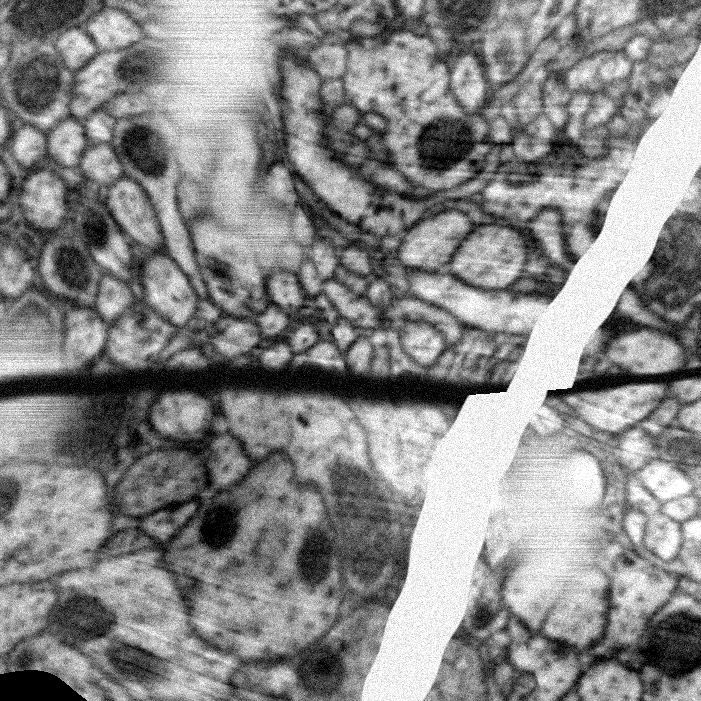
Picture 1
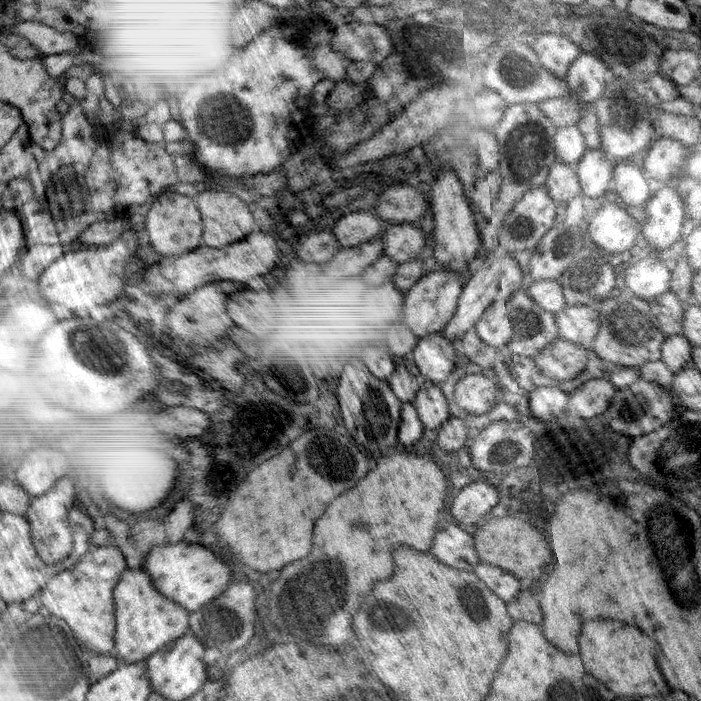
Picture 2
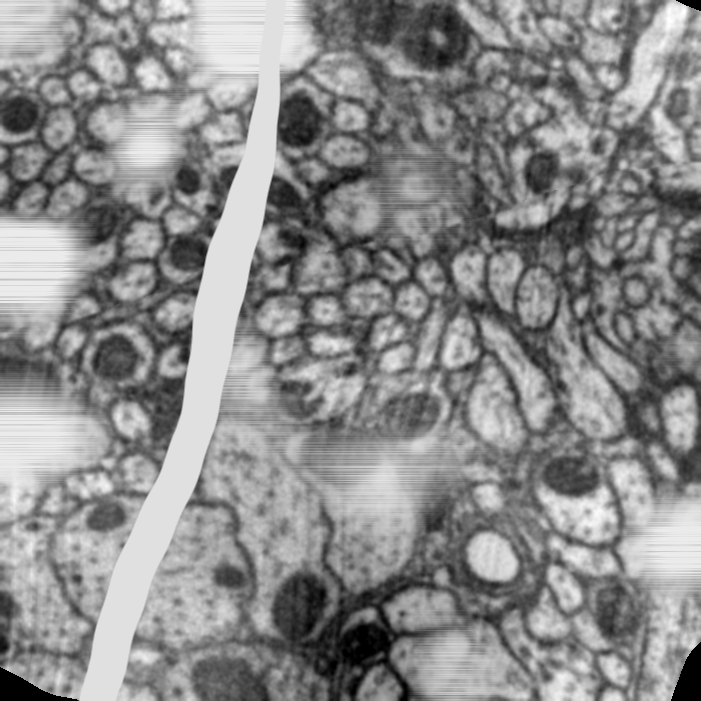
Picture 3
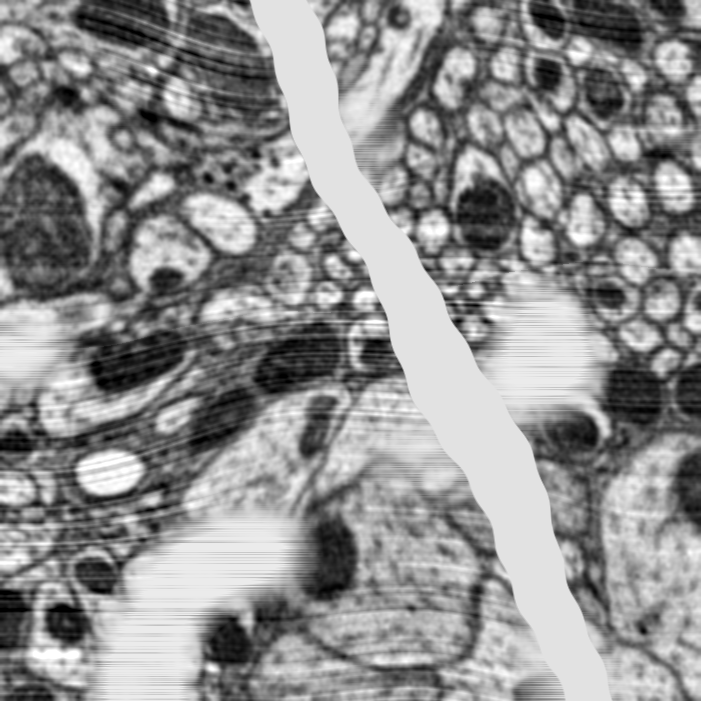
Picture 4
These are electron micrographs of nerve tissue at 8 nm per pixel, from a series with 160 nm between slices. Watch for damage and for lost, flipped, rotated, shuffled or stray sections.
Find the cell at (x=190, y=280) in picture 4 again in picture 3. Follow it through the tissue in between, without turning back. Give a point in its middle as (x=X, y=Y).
(x=536, y=297)

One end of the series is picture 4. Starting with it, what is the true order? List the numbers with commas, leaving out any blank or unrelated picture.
4, 1, 2, 3

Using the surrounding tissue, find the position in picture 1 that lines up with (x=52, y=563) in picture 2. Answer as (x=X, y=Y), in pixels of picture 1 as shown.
(x=665, y=554)

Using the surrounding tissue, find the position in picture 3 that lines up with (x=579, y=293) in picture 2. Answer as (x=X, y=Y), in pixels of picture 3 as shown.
(x=152, y=201)

